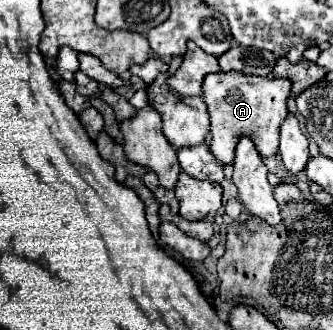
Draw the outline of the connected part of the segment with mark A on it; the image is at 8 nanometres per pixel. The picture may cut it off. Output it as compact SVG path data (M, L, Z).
M238 71L212 73L212 75L204 77L202 89L204 89L202 99L204 99L204 103L208 107L208 113L210 113L210 135L212 135L212 141L210 141L208 149L212 151L212 155L220 163L232 163L234 161L234 147L236 147L236 143L238 143L240 137L250 137L262 157L276 155L280 125L282 125L282 121L288 115L288 109L286 109L286 99L290 95L290 83L288 83L288 79L252 77L252 75L242 75Z

